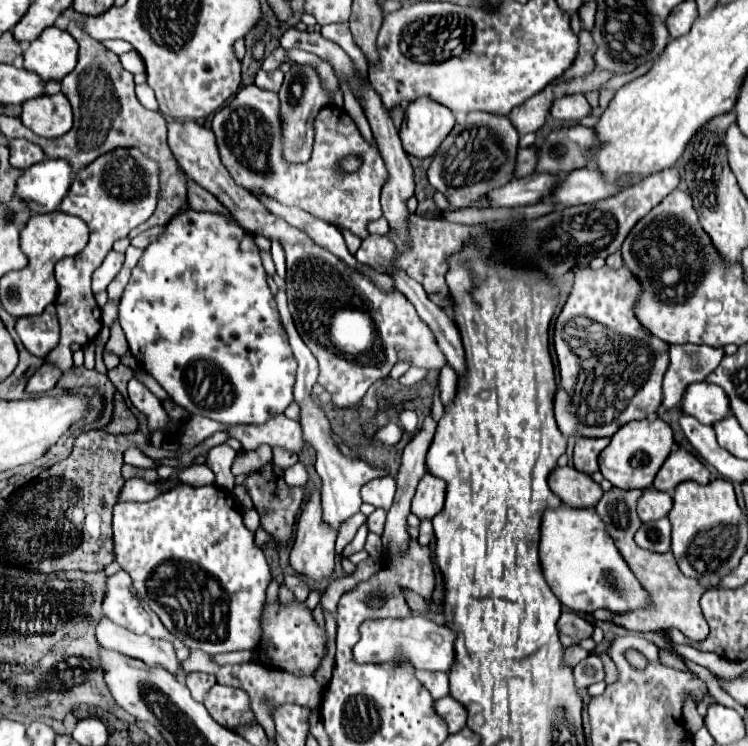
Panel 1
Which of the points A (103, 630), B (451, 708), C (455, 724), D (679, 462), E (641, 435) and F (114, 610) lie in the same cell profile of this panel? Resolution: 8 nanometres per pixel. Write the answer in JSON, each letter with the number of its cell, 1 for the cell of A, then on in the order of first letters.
{"A":1,"B":2,"C":2,"D":3,"E":4,"F":5}

